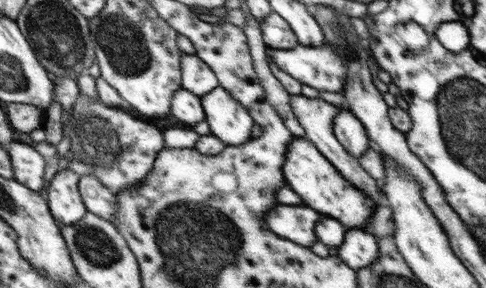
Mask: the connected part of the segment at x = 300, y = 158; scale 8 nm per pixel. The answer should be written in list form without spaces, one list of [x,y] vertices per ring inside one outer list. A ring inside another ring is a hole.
[[[294,137],[288,144],[286,152],[286,159],[284,167],[282,168],[286,180],[286,186],[291,187],[293,192],[303,200],[303,205],[315,210],[320,216],[324,218],[331,218],[339,221],[341,225],[347,229],[363,229],[365,225],[371,220],[371,216],[376,212],[375,202],[371,197],[365,196],[363,192],[359,192],[355,185],[348,183],[347,180],[341,176],[341,173],[325,158],[317,147],[307,138]]]

